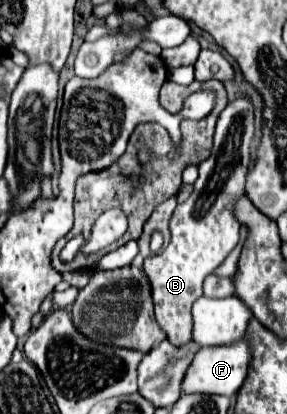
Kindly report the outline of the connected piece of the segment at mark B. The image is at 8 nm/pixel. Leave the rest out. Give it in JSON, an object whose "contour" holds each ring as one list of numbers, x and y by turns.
{"contour":[[235,100,225,106,225,110,217,118,215,136,213,136,213,150,207,160,199,164,199,178,195,180,195,188,191,196,179,204,171,218,171,242,169,246,151,258,145,258,143,272,151,282,151,296,155,304,155,320,161,330,167,334,167,340,173,346,183,346,191,342,191,306,193,302,203,296,203,280,229,256,229,252,239,242,239,222,233,218,233,206,237,196,245,192,245,176,249,170,249,146,253,142,253,106,247,100]]}

